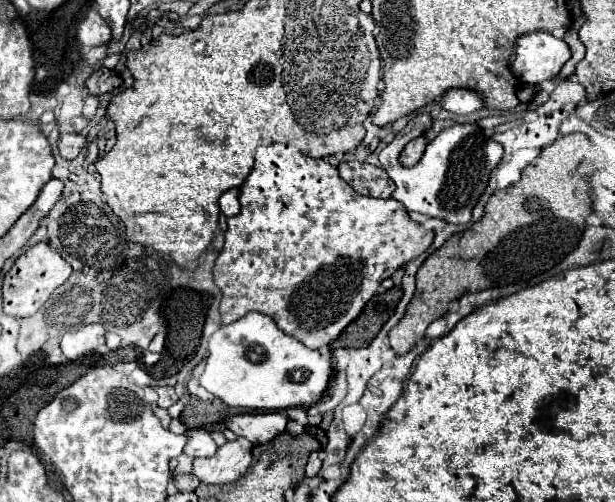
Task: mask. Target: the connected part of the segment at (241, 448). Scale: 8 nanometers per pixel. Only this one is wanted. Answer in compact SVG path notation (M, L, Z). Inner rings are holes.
M247 438L227 442L211 458L193 460L193 476L203 484L231 484L239 480L251 464L253 444Z

